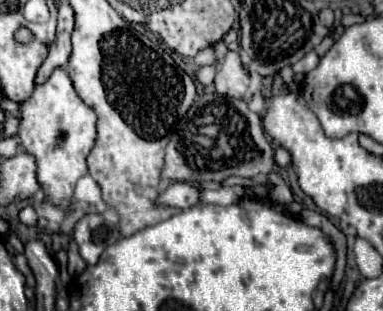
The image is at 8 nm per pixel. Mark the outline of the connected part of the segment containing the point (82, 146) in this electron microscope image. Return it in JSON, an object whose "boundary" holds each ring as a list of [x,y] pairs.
{"boundary":[[[65,69],[53,71],[53,75],[43,83],[37,85],[33,95],[21,103],[19,111],[19,145],[35,157],[37,163],[37,181],[45,193],[45,203],[51,203],[57,209],[67,209],[65,203],[73,201],[73,191],[77,181],[87,175],[87,155],[95,145],[95,111],[87,107],[73,89],[71,79],[67,77]]]}

